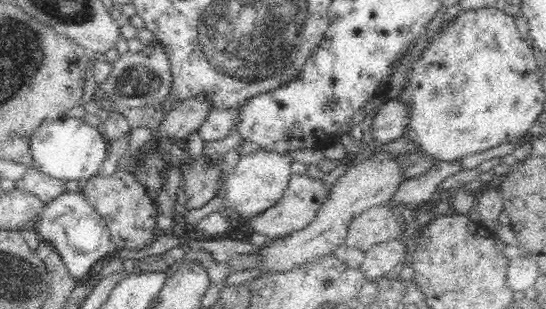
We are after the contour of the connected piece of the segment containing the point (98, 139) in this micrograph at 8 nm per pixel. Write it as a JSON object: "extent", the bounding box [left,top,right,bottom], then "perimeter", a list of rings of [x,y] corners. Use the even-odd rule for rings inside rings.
{"extent":[30,117,108,180],"perimeter":[[[61,117],[53,122],[41,122],[31,137],[30,153],[33,167],[43,174],[61,180],[79,180],[92,177],[101,168],[108,153],[108,145],[98,127],[86,124],[83,118]]]}

